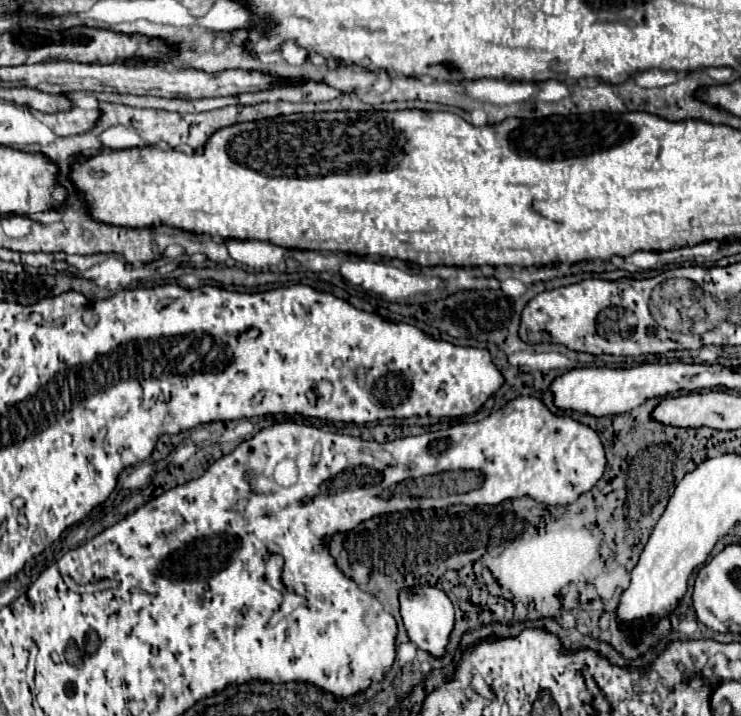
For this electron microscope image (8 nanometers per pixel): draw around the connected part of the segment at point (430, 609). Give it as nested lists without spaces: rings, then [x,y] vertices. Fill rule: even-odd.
[[[421,586],[413,590],[401,590],[399,594],[401,602],[401,618],[405,624],[405,630],[411,638],[411,642],[417,644],[417,648],[431,652],[433,656],[443,656],[449,634],[453,630],[455,618],[453,618],[453,604],[447,598],[447,594],[433,586]]]

